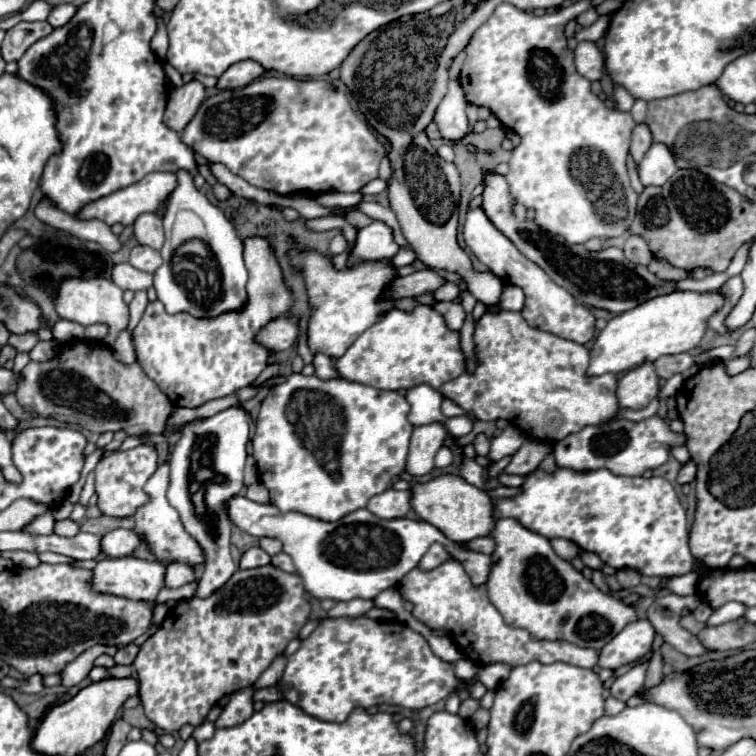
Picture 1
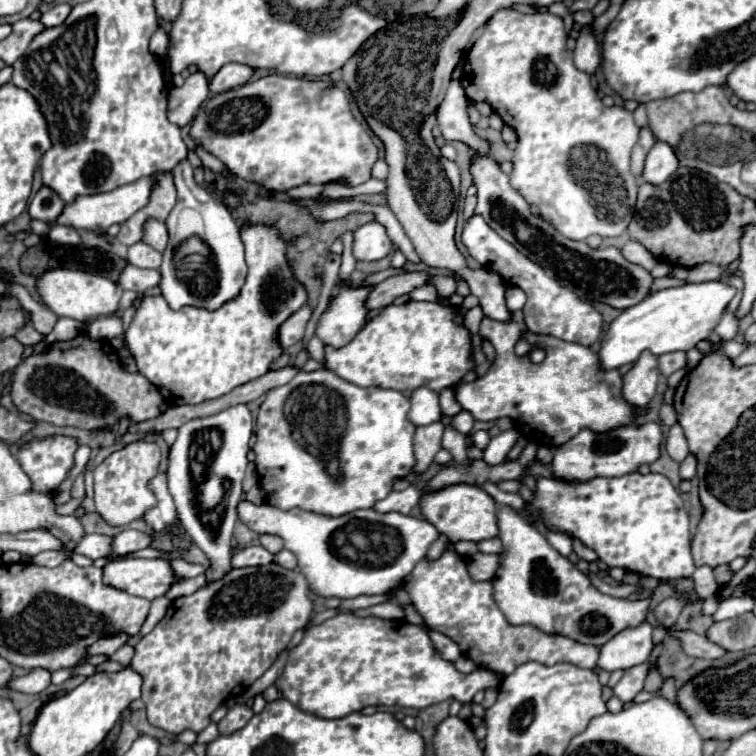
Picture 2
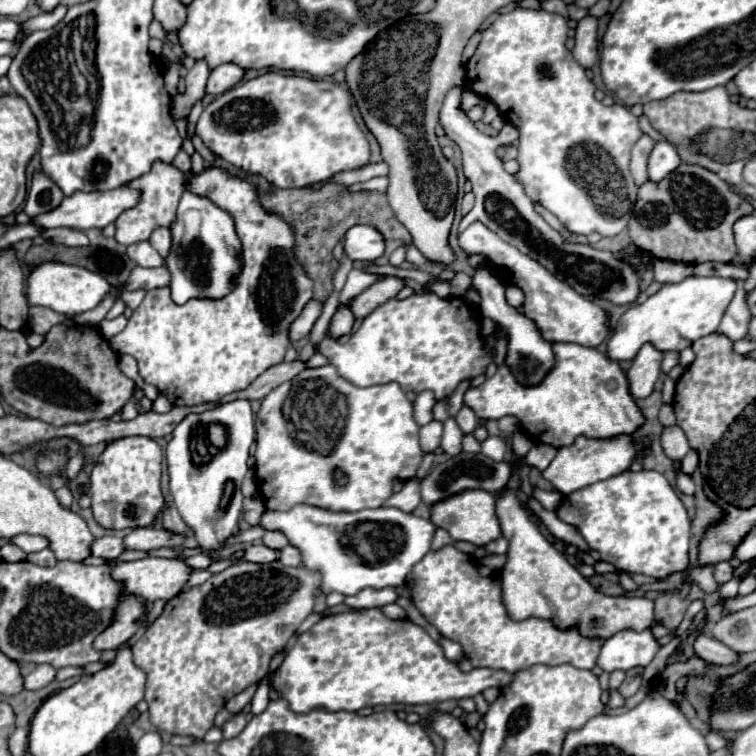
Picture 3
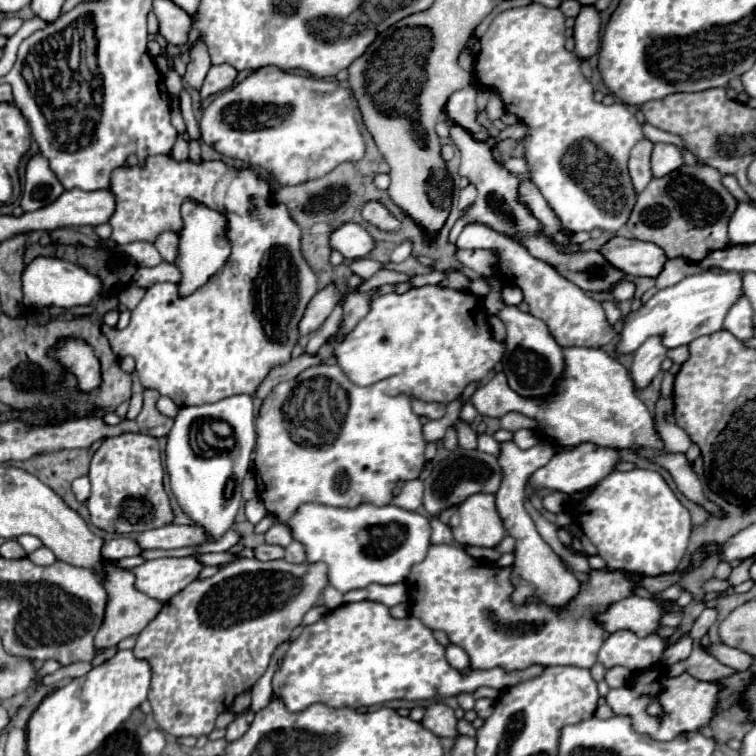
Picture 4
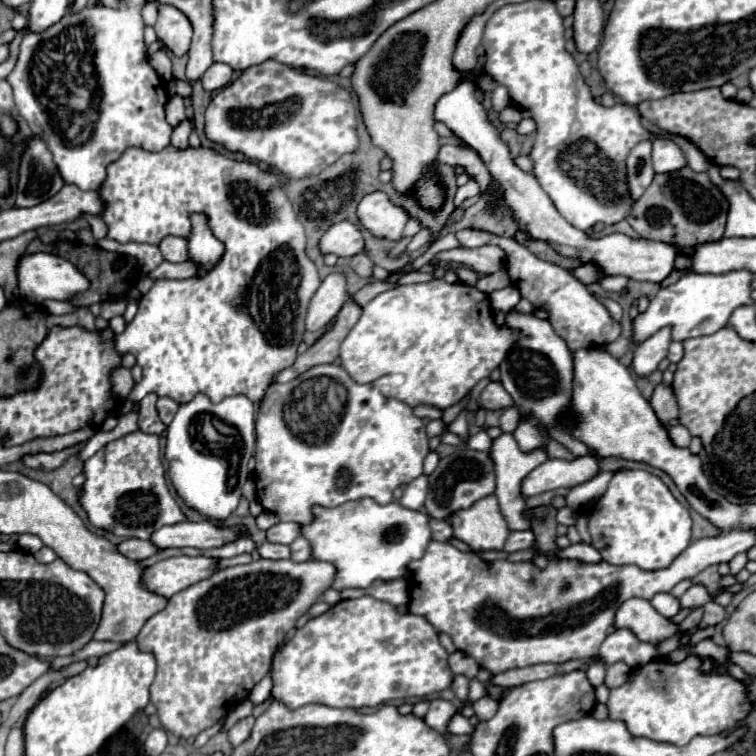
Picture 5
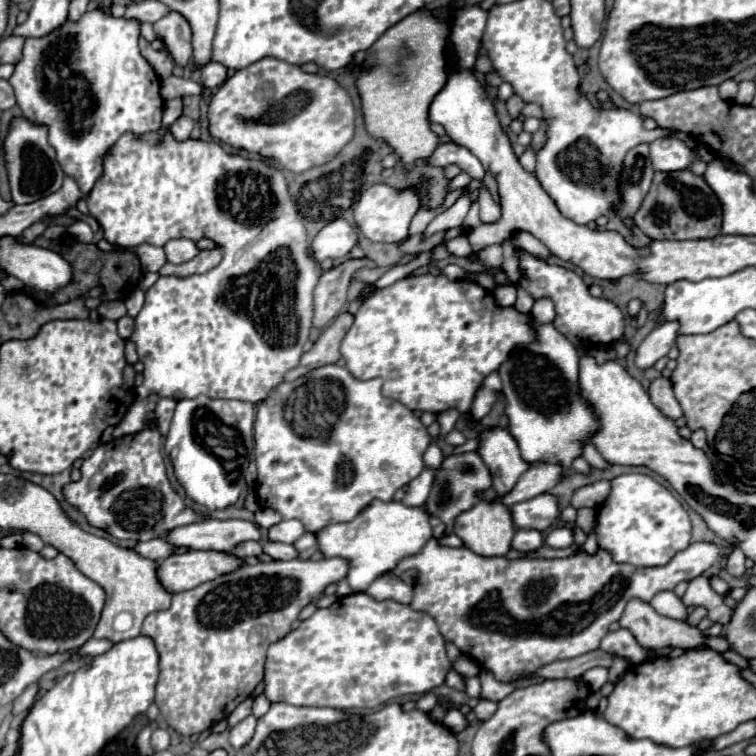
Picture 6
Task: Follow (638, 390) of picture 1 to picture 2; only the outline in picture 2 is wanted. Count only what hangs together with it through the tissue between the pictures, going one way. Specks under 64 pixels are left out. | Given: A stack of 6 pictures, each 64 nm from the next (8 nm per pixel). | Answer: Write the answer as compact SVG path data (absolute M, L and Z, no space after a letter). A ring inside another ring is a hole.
M644 352L644 356L640 356L636 364L624 374L624 398L632 406L648 404L656 394L658 376L658 356L652 356L652 352Z

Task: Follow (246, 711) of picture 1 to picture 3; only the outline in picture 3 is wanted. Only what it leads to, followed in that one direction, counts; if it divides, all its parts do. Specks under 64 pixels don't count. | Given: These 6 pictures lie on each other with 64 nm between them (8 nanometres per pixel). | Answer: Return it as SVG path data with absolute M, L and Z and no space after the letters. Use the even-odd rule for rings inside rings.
M238 712L238 714L234 714L234 718L222 726L224 738L228 740L228 738L232 738L232 736L238 736L238 734L246 728L248 720L252 720L252 716L254 716L252 712Z

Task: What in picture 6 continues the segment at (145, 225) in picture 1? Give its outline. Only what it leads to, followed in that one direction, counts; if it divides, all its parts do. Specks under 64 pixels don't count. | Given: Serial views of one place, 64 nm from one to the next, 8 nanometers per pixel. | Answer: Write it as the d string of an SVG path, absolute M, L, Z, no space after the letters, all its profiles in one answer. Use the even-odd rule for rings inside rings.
M188 238L170 240L164 244L164 250L166 250L168 262L172 262L172 264L184 264L200 252L200 248L196 248L196 242L188 240Z

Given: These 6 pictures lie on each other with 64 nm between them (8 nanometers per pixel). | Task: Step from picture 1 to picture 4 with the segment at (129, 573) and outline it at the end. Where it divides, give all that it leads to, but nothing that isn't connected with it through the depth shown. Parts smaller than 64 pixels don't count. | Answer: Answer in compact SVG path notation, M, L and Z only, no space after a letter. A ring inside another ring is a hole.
M194 556L186 558L158 558L146 560L142 566L132 568L136 574L136 588L150 598L160 602L170 600L176 592L184 590L190 582L194 582L204 564L200 564Z

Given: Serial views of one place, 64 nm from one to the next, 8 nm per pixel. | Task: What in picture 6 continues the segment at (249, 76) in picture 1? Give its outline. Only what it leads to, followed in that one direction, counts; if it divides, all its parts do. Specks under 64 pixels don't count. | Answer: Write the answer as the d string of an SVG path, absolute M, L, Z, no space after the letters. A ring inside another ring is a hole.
M208 62L202 68L202 84L204 84L204 88L220 86L226 80L226 76L228 76L228 70L218 62Z

